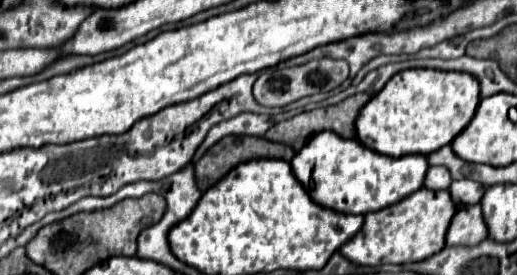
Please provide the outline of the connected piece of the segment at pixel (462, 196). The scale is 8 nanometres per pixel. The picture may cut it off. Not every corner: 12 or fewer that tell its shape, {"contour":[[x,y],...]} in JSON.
{"contour":[[457,180],[449,192],[457,206],[481,202],[485,186]]}

